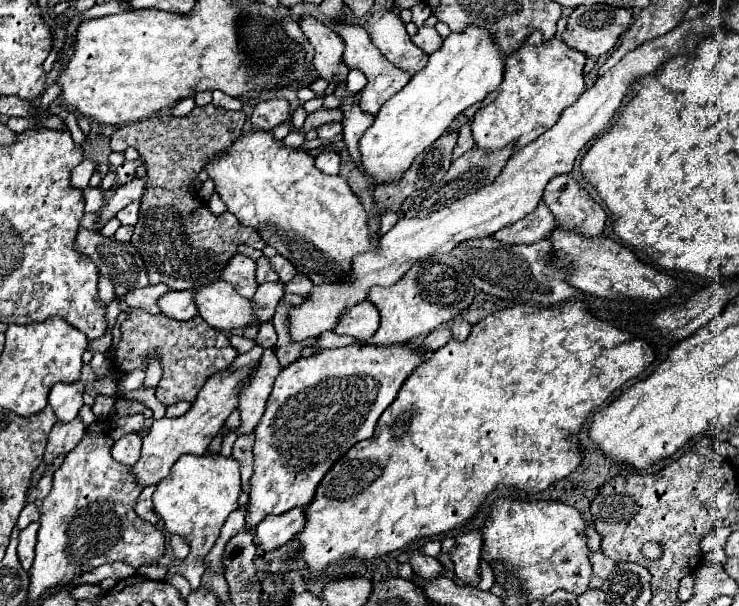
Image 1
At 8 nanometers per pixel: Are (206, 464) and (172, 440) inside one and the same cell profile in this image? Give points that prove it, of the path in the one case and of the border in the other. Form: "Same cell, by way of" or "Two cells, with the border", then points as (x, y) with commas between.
Two cells, with the border (155, 485), (170, 474), (172, 466), (178, 461), (180, 456), (184, 454), (202, 455), (209, 452)

